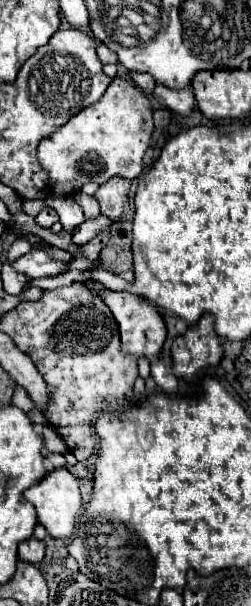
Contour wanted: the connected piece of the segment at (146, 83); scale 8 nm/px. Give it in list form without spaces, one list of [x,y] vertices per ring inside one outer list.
[[[131,72],[131,78],[133,78],[133,82],[135,82],[143,92],[147,92],[147,94],[151,94],[151,92],[153,92],[153,88],[155,88],[155,84],[157,84],[149,74]]]

